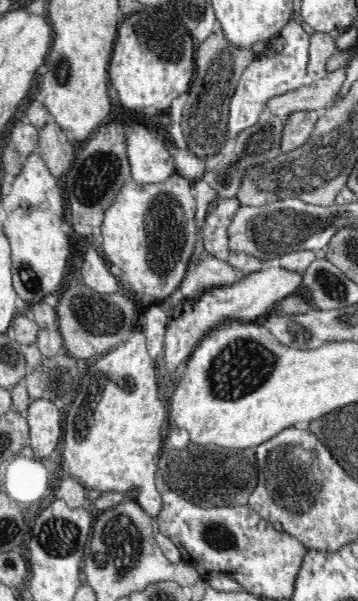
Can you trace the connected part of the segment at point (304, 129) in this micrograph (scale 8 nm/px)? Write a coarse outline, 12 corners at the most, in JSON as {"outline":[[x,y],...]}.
{"outline":[[312,110],[290,114],[283,152],[306,144],[317,122]]}

